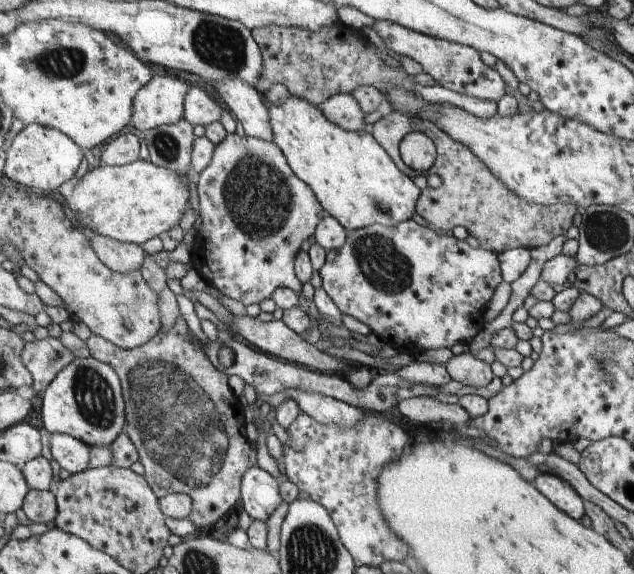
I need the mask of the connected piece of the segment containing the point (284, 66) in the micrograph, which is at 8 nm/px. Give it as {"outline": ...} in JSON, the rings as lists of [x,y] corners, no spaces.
{"outline":[[[334,24],[312,31],[299,27],[266,26],[251,31],[256,43],[260,46],[263,66],[255,88],[262,94],[266,93],[274,83],[286,85],[290,95],[300,96],[310,103],[319,106],[336,94],[351,94],[360,86],[376,86],[382,93],[392,86],[402,86],[412,90],[414,83],[420,85],[436,85],[436,80],[422,72],[411,76],[392,69],[378,57],[378,49],[374,51],[364,45],[368,41],[360,30],[346,25]]]}

